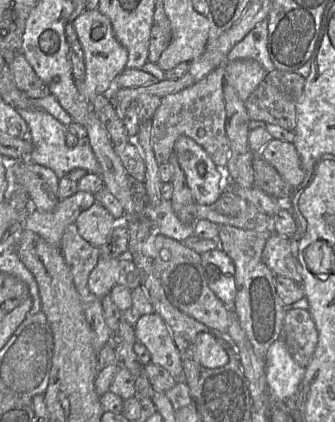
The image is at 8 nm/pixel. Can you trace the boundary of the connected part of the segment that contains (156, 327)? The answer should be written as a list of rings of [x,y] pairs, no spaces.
[[[156,313],[143,315],[134,328],[136,340],[151,354],[150,363],[165,368],[177,380],[182,380],[184,369],[180,352],[165,321]]]

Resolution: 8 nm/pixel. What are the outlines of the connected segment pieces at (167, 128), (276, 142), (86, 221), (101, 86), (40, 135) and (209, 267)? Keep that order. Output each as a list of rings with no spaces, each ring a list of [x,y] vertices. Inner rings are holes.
[[[220,66],[198,83],[161,98],[161,104],[152,118],[152,142],[159,165],[169,162],[177,139],[188,136],[201,145],[213,162],[224,170],[231,155],[231,148],[226,133],[223,85],[224,66]]]
[[[273,138],[259,156],[271,164],[292,188],[297,188],[304,180],[305,174],[293,142]]]
[[[98,201],[83,211],[75,224],[79,234],[94,247],[102,247],[119,223],[115,217]]]
[[[86,9],[74,20],[73,25],[83,50],[85,64],[84,80],[77,82],[76,85],[80,95],[90,103],[97,95],[109,94],[114,88],[116,77],[127,68],[128,51],[117,41],[109,18],[98,9]]]
[[[39,108],[17,109],[17,111],[28,125],[29,134],[27,138],[33,147],[27,160],[51,169],[59,179],[78,168],[85,169],[88,173],[100,174],[100,165],[90,145],[87,130],[81,124],[72,122],[65,126]],[[68,129],[75,131],[78,135],[78,143],[73,148],[68,147],[65,142]]]
[[[214,249],[201,254],[201,261],[210,289],[222,303],[232,306],[236,298],[236,269],[232,259],[222,249]]]

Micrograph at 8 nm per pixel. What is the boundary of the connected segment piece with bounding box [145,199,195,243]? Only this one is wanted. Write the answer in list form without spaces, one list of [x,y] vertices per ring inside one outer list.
[[[163,199],[158,206],[151,205],[148,201],[145,207],[145,215],[153,224],[154,231],[163,236],[182,243],[194,236],[195,223],[182,223],[169,200]]]

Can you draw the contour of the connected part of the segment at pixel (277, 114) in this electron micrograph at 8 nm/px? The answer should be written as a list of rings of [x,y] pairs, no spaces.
[[[274,69],[267,73],[245,101],[250,119],[294,131],[297,125],[296,106],[304,85],[305,78],[297,72]]]

